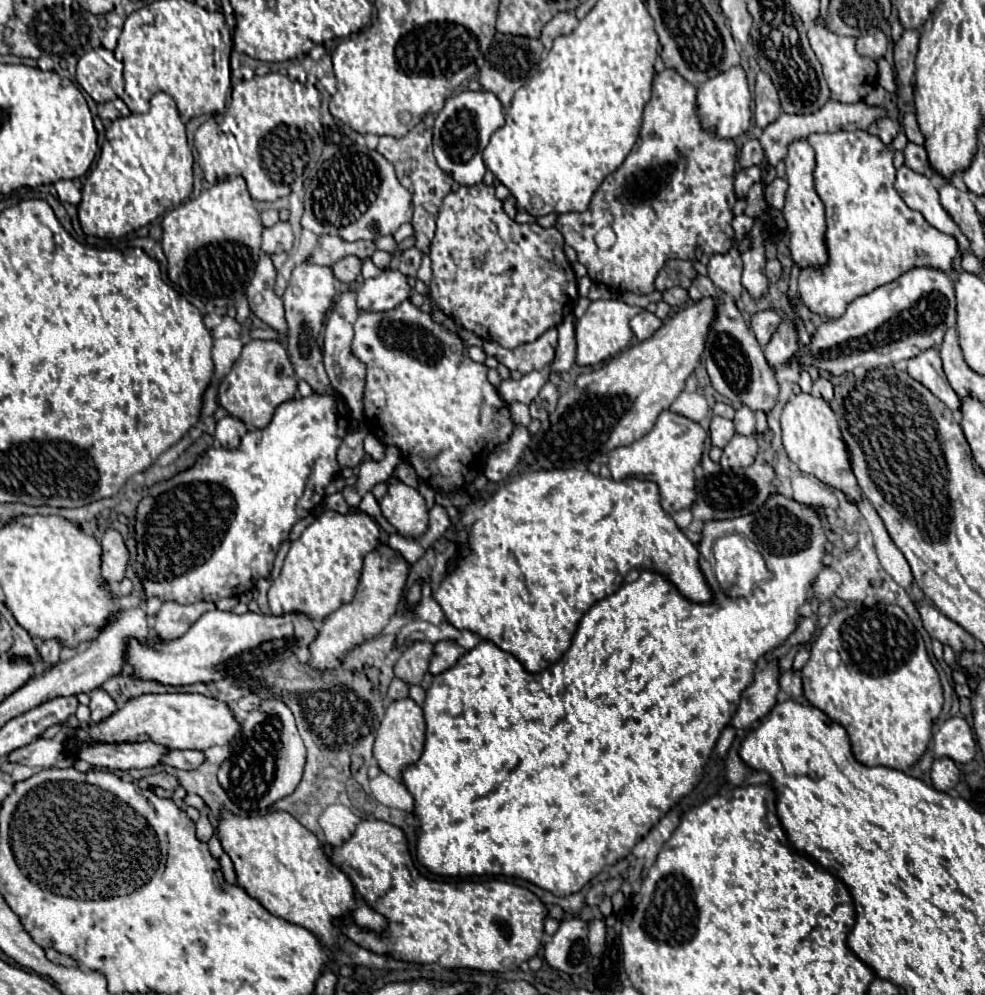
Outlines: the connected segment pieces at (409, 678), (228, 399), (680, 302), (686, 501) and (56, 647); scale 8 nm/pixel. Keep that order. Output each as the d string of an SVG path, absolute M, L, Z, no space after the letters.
M413 642L397 660L395 676L405 680L407 684L419 684L429 668L431 656L433 656L431 642Z
M251 340L243 346L241 356L219 384L219 406L227 414L245 422L245 426L265 428L281 402L291 400L297 394L297 376L289 362L289 356L277 340Z
M671 288L671 290L663 292L663 300L667 304L671 304L673 308L681 308L681 306L685 306L689 302L689 294L683 288Z
M661 412L653 430L639 442L619 446L609 452L609 470L613 480L625 480L627 476L643 476L659 484L661 506L665 512L675 514L683 508L691 508L697 502L695 492L695 466L701 462L707 432L693 420L673 412Z
M47 640L43 642L43 646L39 648L39 658L51 666L51 664L57 664L59 662L59 652L61 652L61 644L57 640Z

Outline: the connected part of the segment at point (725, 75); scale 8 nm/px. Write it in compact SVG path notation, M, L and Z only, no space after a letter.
M731 66L729 70L709 78L697 90L697 112L703 126L713 128L721 138L739 138L751 126L751 92L747 84L747 74L741 66Z

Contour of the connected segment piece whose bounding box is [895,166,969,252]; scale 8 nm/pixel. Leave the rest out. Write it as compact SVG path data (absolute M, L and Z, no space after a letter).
M901 166L897 170L895 190L903 198L903 202L909 208L919 210L923 214L923 218L931 226L935 226L937 230L941 230L941 232L951 234L953 238L957 238L961 252L969 250L969 240L961 234L959 226L949 218L949 214L939 204L939 192L937 192L937 188L933 186L933 182L927 176L917 174L917 172L909 170L907 166Z

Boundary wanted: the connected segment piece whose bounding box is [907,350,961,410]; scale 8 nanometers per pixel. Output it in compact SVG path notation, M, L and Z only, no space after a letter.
M925 350L917 358L907 360L907 372L909 372L911 378L915 378L923 386L927 386L951 410L961 408L959 396L949 386L949 382L945 378L945 372L943 372L943 366L941 366L941 358L935 350Z

